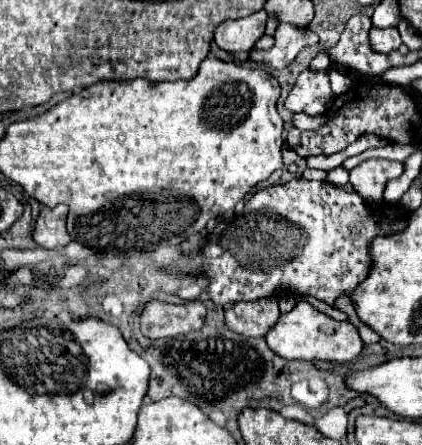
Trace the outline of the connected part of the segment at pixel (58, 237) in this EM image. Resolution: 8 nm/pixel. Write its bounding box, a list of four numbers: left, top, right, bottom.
[33,204,71,248]

